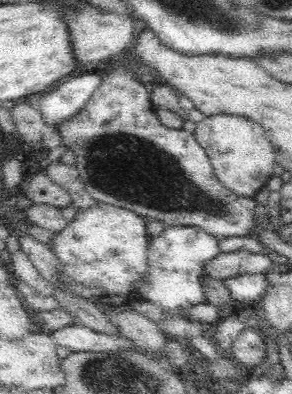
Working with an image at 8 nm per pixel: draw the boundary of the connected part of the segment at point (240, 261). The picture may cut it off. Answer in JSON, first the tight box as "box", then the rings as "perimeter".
{"box":[202,249,272,279],"perimeter":[[[243,249],[216,254],[214,258],[202,262],[202,271],[212,278],[224,279],[230,276],[264,273],[272,263],[265,254]]]}

